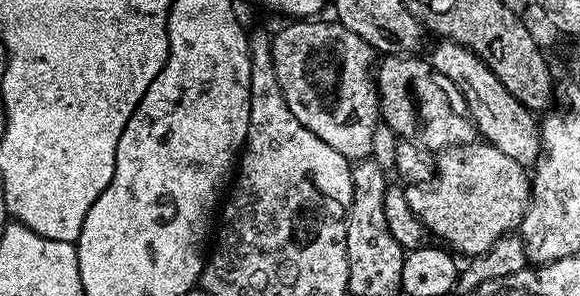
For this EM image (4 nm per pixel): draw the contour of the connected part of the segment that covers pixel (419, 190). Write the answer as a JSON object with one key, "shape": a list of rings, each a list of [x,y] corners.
{"shape":[[[473,141],[443,152],[436,159],[436,174],[427,183],[405,186],[404,192],[410,209],[414,209],[414,217],[422,221],[425,232],[431,238],[432,235],[436,238],[433,240],[439,241],[453,252],[461,251],[464,257],[471,257],[486,253],[486,249],[490,249],[494,241],[519,228],[528,203],[532,200],[532,180],[525,167],[506,157],[506,153],[494,149],[488,142]]]}

